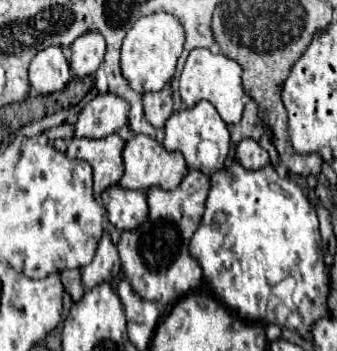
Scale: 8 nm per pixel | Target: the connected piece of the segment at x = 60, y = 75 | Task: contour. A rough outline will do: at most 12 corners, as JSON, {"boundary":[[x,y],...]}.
{"boundary":[[61,46],[35,54],[29,84],[37,94],[63,90],[73,72]]}

